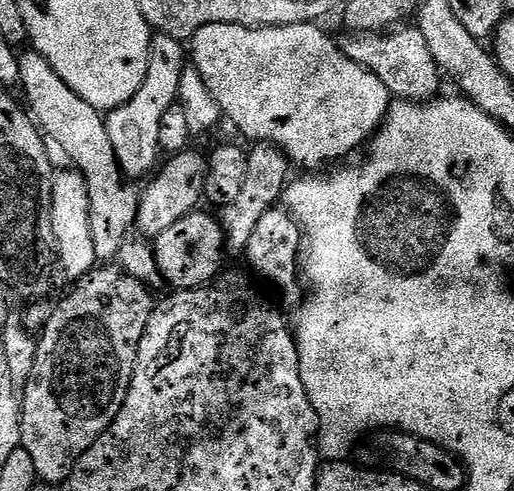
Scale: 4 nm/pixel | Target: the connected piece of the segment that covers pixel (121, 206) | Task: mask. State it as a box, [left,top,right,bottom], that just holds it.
[19,51,141,259]

